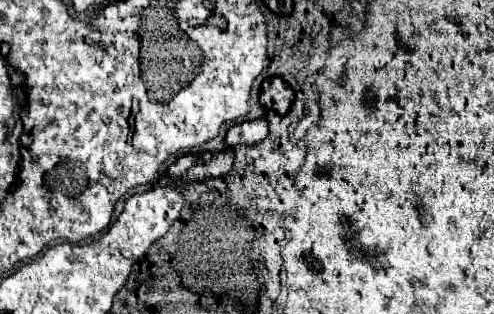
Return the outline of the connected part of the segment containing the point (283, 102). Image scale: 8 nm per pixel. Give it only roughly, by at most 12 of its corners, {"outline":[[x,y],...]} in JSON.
{"outline":[[282,78],[262,82],[260,102],[266,110],[286,114],[294,90]]}

